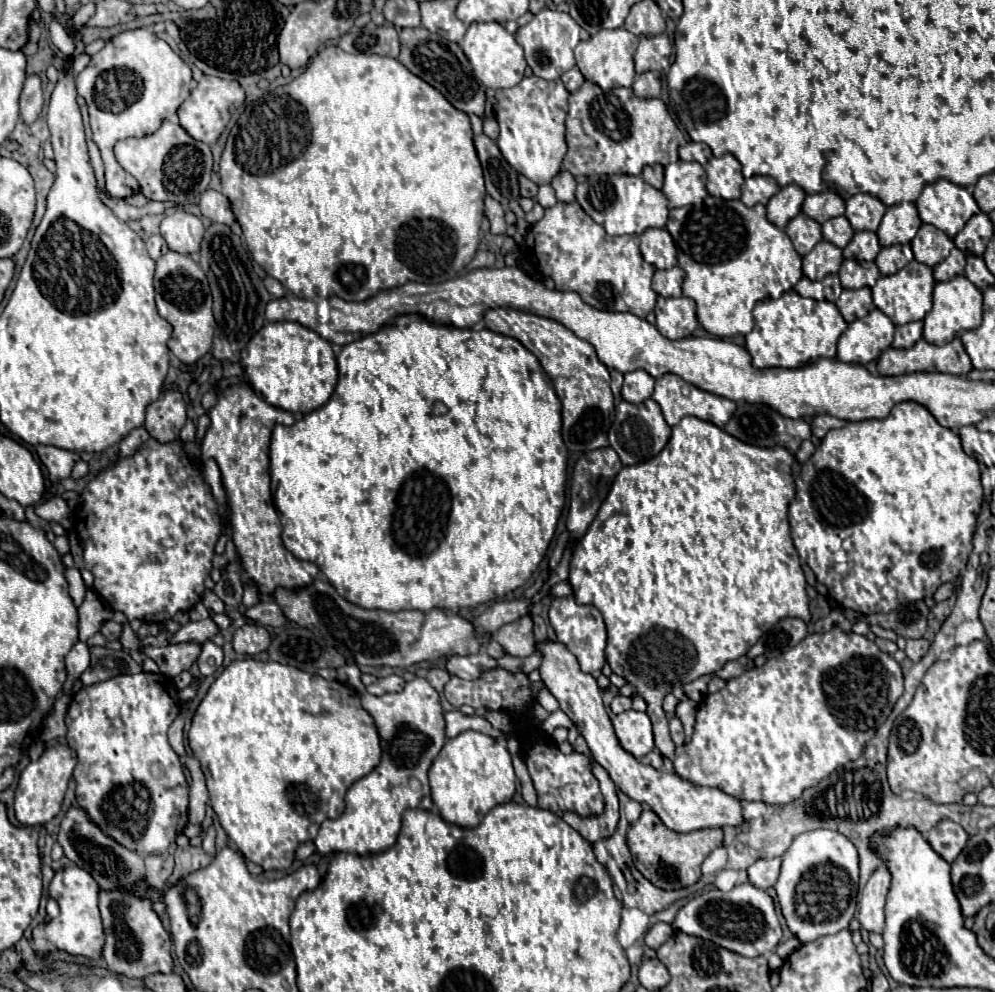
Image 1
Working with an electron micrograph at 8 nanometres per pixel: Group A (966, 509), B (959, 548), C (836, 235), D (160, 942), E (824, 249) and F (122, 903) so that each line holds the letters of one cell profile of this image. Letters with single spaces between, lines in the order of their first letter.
A B
C
D F
E

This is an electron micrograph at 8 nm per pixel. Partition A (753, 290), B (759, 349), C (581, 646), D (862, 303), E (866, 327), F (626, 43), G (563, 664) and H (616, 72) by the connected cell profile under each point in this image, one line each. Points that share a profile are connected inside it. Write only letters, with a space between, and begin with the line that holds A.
A
B
C
D
E
F H
G

